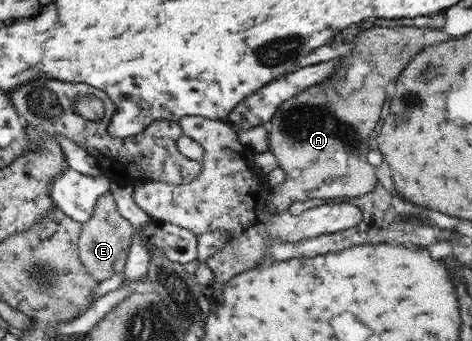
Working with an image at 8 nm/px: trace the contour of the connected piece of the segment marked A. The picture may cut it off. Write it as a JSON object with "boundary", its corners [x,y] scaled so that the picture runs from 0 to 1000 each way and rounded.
{"boundary":[[[790,76],[786,85],[773,85],[763,97],[761,109],[754,97],[748,97],[733,123],[746,117],[750,129],[733,135],[731,167],[722,167],[725,188],[720,202],[712,205],[693,235],[686,235],[680,246],[657,252],[646,264],[640,264],[629,282],[614,287],[600,299],[591,314],[591,323],[578,337],[568,367],[566,422],[570,422],[570,443],[583,457],[587,469],[589,493],[595,493],[606,507],[606,525],[595,543],[587,543],[583,551],[570,551],[568,569],[564,569],[561,610],[576,625],[608,619],[612,604],[625,592],[646,592],[659,584],[699,584],[699,581],[761,581],[790,563],[794,551],[794,534],[799,534],[799,516],[794,516],[794,487],[786,487],[778,475],[778,452],[782,452],[782,399],[786,387],[794,381],[794,364],[803,352],[803,334],[807,334],[807,311],[816,299],[816,252],[828,246],[833,235],[839,235],[843,223],[854,211],[854,202],[862,194],[862,185],[888,152],[896,152],[903,135],[909,135],[917,123],[917,100],[909,94],[909,85],[896,79],[875,76],[843,76],[843,79],[816,79],[816,76]]]}

